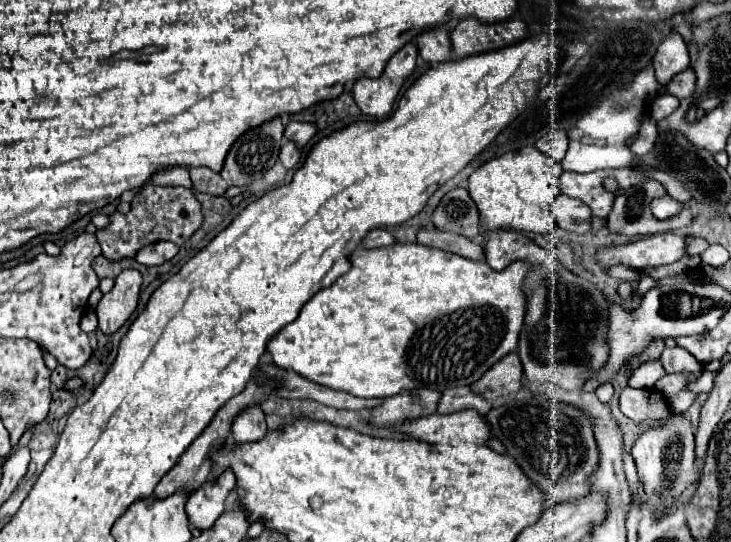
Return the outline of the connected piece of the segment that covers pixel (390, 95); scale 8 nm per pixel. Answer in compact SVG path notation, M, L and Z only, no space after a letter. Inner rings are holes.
M407 43L385 65L381 77L361 77L353 85L353 97L365 115L385 117L391 113L395 97L403 81L413 73L417 61L417 45Z

